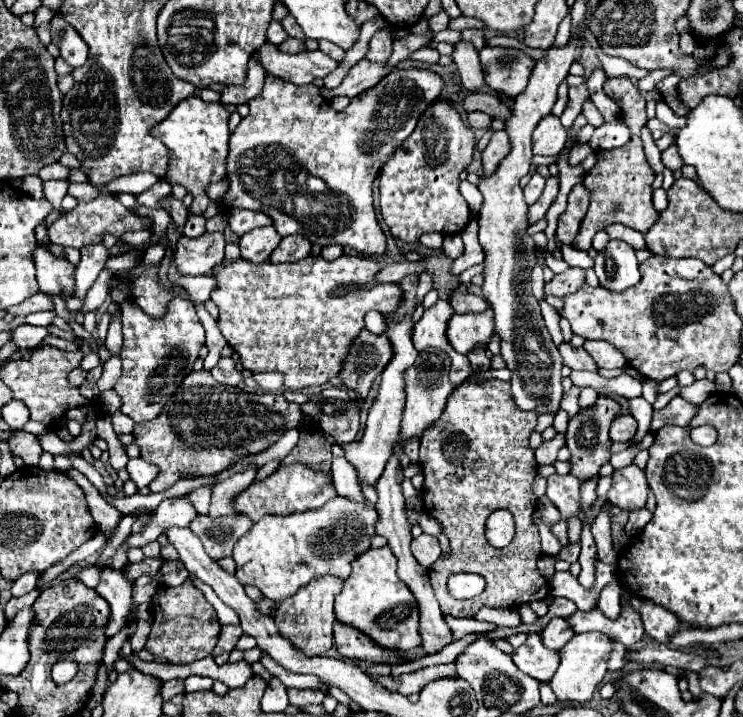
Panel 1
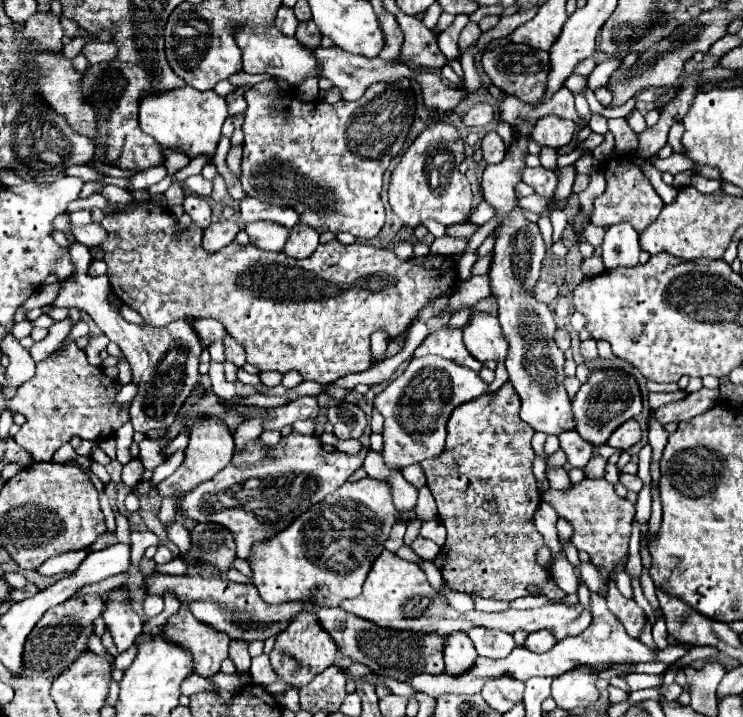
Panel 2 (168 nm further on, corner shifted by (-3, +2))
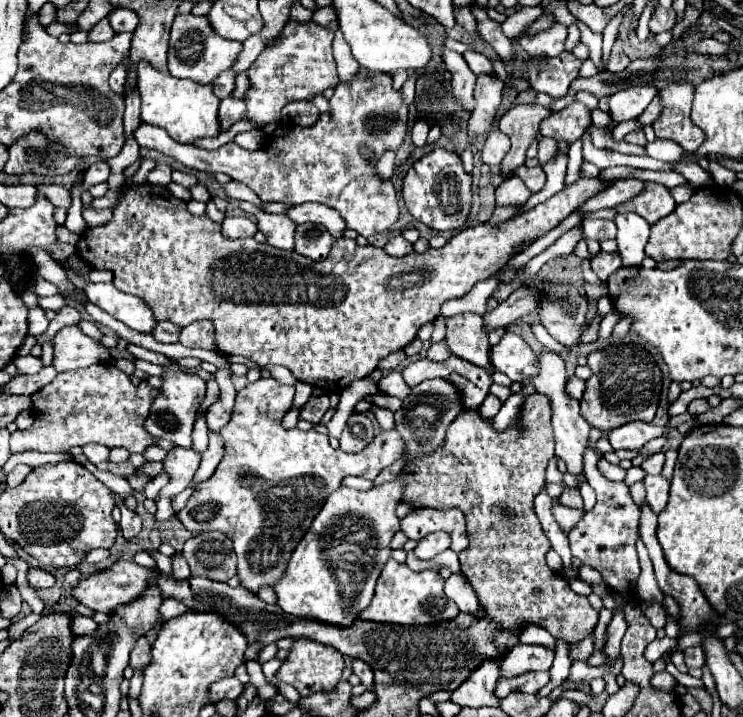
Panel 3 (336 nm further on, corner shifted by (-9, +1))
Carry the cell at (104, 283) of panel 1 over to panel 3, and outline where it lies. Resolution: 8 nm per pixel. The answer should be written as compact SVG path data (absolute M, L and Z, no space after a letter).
M26 355L26 357L16 357L14 359L18 371L26 373L26 375L32 375L32 373L38 373L44 365L42 365L42 359L40 357L34 357L34 355Z

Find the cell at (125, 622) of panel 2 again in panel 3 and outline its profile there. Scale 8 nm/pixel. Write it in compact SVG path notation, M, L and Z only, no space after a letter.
M142 637L142 639L138 639L138 643L134 643L134 647L130 651L130 667L144 669L148 663L150 663L150 643L146 641L146 637Z

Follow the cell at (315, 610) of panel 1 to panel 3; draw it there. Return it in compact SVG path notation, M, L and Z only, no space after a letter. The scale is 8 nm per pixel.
M296 639L294 645L290 647L288 657L284 659L282 667L278 669L276 677L288 685L292 685L302 697L316 693L316 691L332 691L336 687L336 683L340 681L344 669L344 657L338 649L328 647L324 643L318 643L314 639Z

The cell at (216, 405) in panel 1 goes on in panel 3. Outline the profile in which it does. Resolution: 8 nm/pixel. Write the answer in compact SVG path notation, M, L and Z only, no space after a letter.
M320 395L320 397L312 397L308 399L308 403L300 409L298 413L298 419L304 419L304 421L310 421L312 425L316 425L322 415L328 411L330 403L328 403L328 397L326 395Z

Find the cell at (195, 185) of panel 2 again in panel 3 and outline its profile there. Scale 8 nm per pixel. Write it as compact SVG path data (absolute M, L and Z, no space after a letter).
M230 179L228 183L224 183L222 189L224 189L224 193L226 193L230 199L236 199L236 201L250 201L250 203L254 203L256 207L260 207L260 199L258 199L246 185L242 185L242 183L234 181L234 179Z

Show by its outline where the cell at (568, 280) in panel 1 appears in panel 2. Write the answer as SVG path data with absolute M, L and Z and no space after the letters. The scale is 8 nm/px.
M538 282L532 290L534 298L544 302L544 304L550 304L552 300L556 300L556 284L550 284L550 282Z

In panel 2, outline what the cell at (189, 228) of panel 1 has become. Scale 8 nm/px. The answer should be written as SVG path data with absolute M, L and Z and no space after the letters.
M188 194L186 200L184 200L184 210L190 214L190 218L206 228L210 224L210 216L212 216L212 210L210 210L210 204L208 200L204 200L202 196L196 196L196 194Z

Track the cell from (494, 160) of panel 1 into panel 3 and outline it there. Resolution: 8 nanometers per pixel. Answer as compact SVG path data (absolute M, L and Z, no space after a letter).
M494 129L494 131L488 133L488 139L484 143L482 161L486 165L500 165L508 151L510 151L510 139L502 131Z

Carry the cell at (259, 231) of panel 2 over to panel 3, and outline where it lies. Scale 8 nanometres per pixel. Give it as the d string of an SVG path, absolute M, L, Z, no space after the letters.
M248 203L248 213L252 213L258 219L258 231L264 233L266 243L270 243L276 249L294 249L294 229L296 225L290 223L286 215L272 215L260 211L256 205Z

